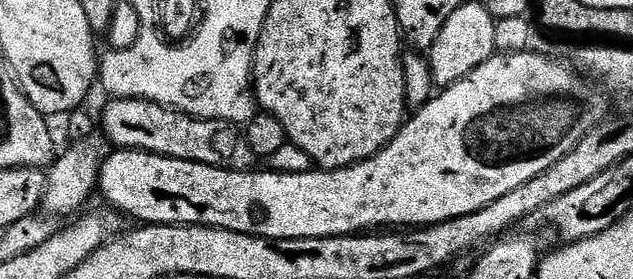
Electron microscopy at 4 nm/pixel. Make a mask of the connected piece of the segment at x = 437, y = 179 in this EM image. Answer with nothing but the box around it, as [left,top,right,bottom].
[99,50,601,240]

